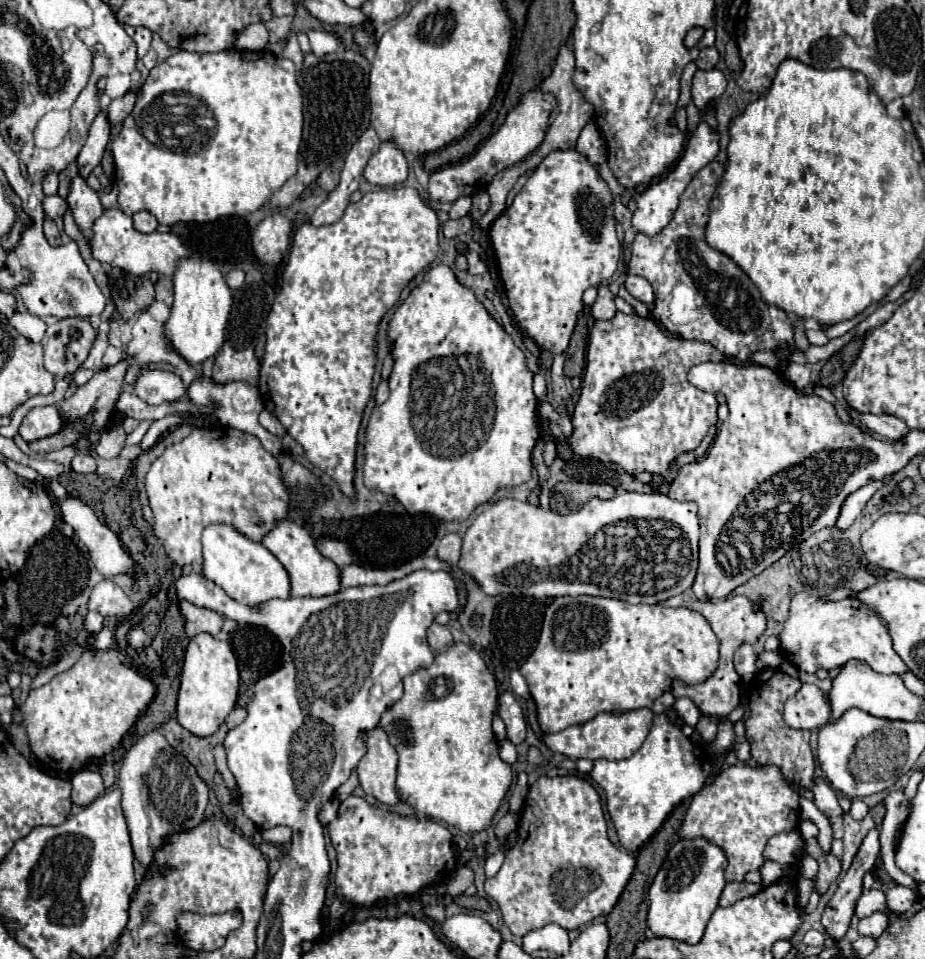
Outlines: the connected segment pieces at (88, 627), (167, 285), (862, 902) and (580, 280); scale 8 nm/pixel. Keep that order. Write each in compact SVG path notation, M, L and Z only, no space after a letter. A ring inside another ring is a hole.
M89 611L83 619L83 631L89 631L89 633L97 633L101 629L101 623L103 623L103 617L99 613L93 613Z
M159 277L159 281L155 283L155 297L165 305L173 303L173 281L169 277Z
M871 889L871 891L865 891L865 893L859 897L857 907L855 907L855 913L857 913L857 917L869 917L869 915L875 913L877 909L883 911L883 905L885 905L885 895L883 895L883 891Z
M553 151L529 175L523 189L513 203L493 223L489 237L499 263L499 277L503 281L509 307L519 325L535 339L535 343L551 353L563 353L569 345L577 323L577 313L583 309L581 295L589 287L597 287L611 279L617 269L621 245L613 225L613 197L607 183L599 177L593 163L577 151Z

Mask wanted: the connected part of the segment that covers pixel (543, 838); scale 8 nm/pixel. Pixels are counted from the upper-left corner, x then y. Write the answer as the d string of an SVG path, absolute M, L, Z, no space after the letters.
M575 775L541 777L529 789L519 821L517 841L507 851L499 873L485 881L485 891L499 903L503 921L513 935L523 937L525 933L549 923L557 923L563 929L571 931L591 923L595 917L609 915L619 895L623 893L633 869L635 857L613 845L607 837L601 797L595 787Z

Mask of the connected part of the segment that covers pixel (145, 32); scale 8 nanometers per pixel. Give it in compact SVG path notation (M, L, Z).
M123 25L125 27L125 31L135 39L135 43L137 43L137 53L139 53L139 59L147 53L147 49L149 49L149 45L151 45L151 37L153 37L153 33L147 29L147 27L127 27L127 25Z

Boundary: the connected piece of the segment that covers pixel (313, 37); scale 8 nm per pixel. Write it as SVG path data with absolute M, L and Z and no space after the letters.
M309 31L307 37L309 37L309 41L311 41L311 49L313 49L315 55L335 53L335 49L341 47L337 35L327 33L327 31Z

